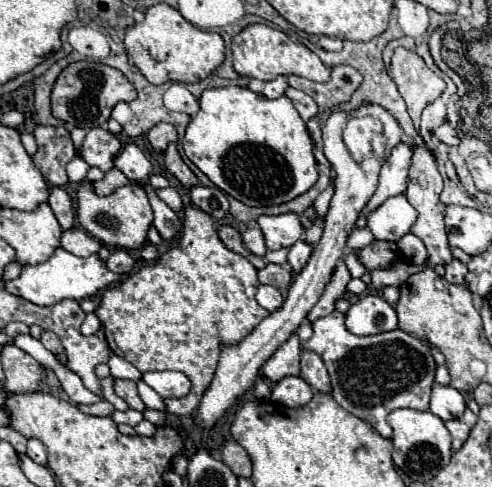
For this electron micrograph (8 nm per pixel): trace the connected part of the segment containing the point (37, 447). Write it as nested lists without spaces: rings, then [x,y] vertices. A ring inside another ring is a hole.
[[[31,439],[31,441],[27,443],[27,451],[25,451],[25,455],[31,457],[37,465],[47,467],[47,449],[45,449],[45,445],[43,445],[39,439]]]

